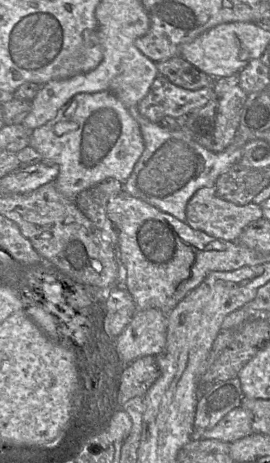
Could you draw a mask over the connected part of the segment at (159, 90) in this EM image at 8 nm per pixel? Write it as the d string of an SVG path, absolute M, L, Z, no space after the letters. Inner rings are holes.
M158 75L149 92L138 104L139 113L153 123L165 117L181 119L204 107L214 95L214 87L188 90L176 86L166 77Z

